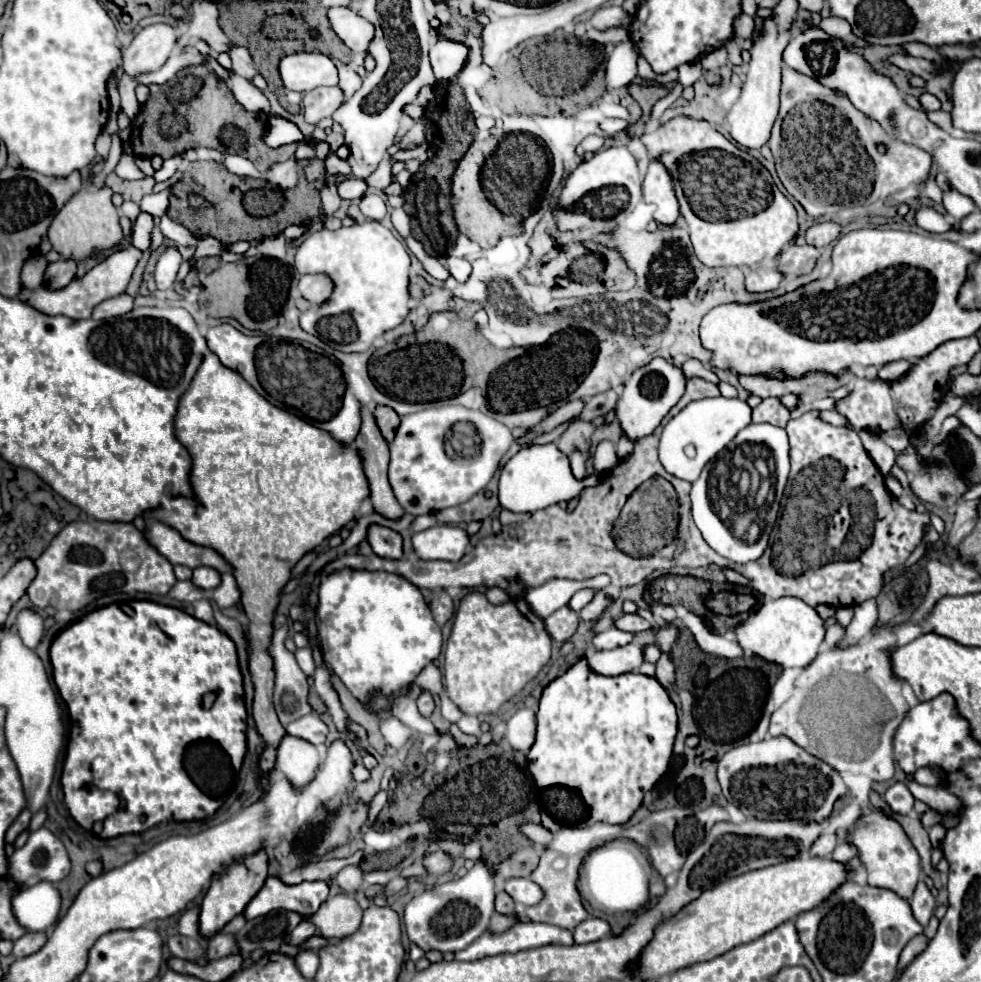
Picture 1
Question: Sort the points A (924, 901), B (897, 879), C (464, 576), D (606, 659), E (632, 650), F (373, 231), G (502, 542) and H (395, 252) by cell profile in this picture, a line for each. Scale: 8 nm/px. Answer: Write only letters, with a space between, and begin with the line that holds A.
A
B
C G
D E
F H

